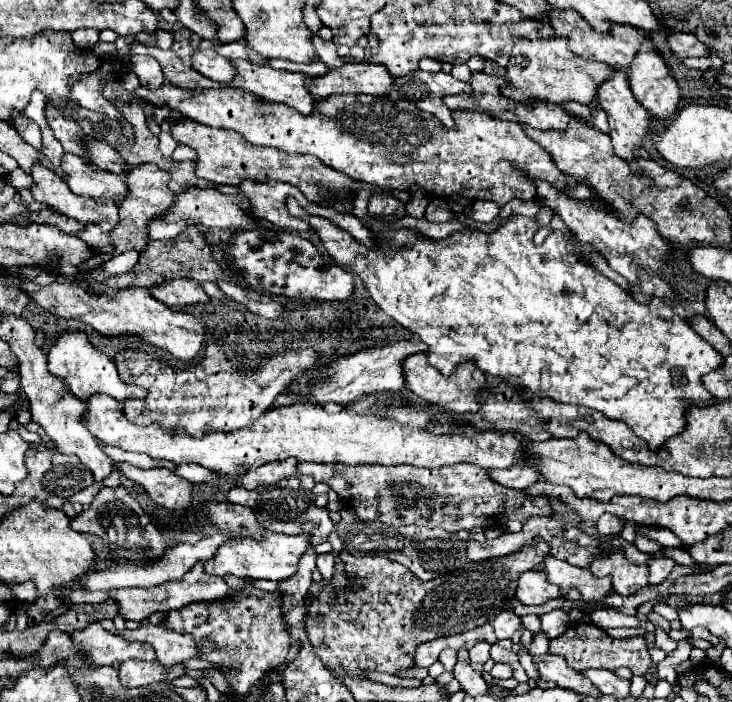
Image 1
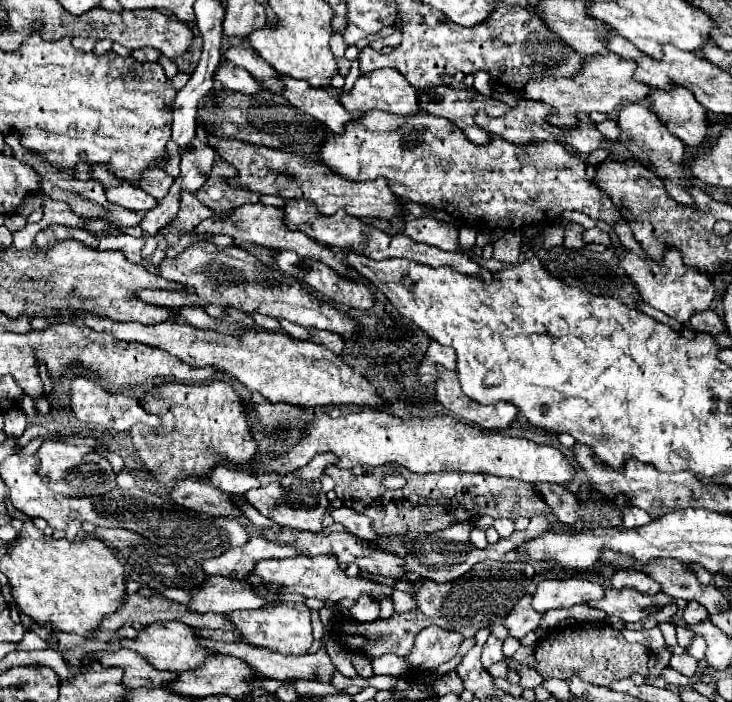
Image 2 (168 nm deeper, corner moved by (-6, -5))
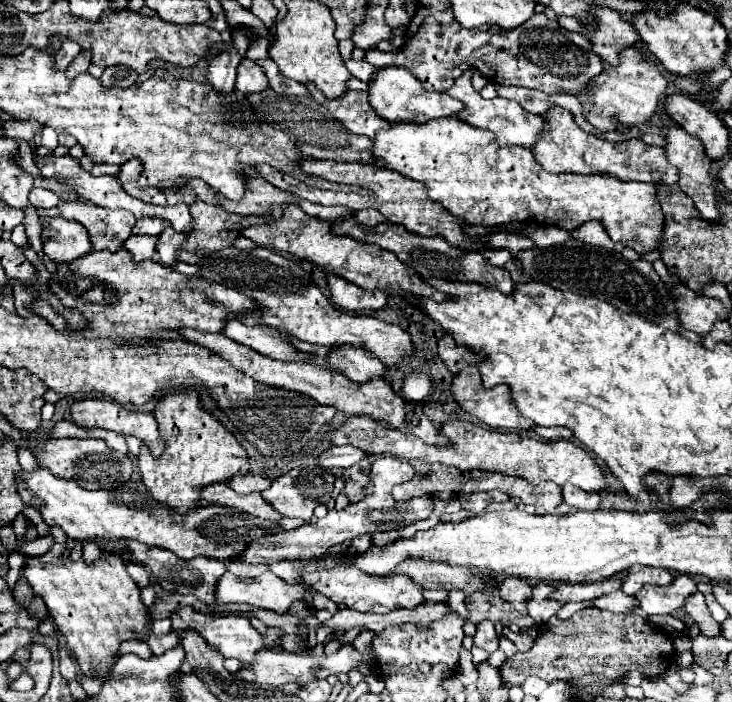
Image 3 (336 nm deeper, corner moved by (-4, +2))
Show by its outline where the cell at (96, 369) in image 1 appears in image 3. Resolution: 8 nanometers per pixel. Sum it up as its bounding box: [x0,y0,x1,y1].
[71,398,165,456]

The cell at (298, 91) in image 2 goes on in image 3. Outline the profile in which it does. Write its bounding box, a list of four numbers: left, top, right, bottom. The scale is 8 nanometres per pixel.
[305,84,389,140]

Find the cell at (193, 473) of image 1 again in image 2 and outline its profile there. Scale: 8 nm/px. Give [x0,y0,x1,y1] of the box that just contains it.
[209,465,261,495]

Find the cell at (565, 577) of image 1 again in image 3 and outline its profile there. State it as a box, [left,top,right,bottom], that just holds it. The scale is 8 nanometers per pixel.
[637,576,697,614]

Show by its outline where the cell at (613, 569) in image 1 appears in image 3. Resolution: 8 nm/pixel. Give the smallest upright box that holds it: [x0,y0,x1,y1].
[621,566,673,596]

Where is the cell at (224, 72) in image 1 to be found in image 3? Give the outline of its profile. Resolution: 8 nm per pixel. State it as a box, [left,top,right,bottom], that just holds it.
[235,58,269,94]

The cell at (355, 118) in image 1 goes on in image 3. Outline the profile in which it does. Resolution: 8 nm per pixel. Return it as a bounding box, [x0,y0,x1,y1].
[373,116,663,254]

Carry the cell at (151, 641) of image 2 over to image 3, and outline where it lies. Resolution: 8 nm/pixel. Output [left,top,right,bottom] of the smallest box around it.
[171,606,281,664]

